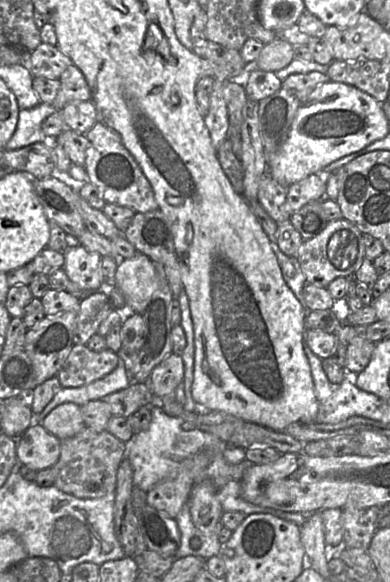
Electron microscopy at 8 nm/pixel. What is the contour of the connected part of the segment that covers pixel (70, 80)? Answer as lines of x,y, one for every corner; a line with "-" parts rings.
75,65
69,66
59,81
60,89
51,104
58,111
71,102
91,100
92,94
85,76

